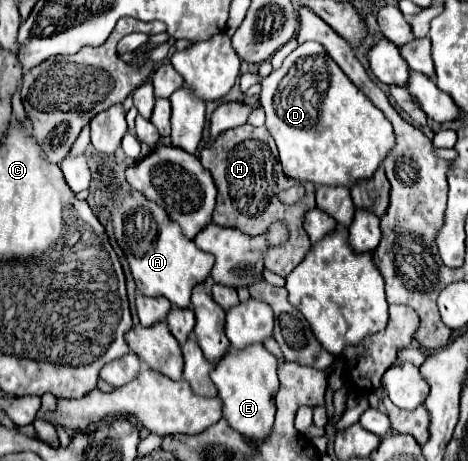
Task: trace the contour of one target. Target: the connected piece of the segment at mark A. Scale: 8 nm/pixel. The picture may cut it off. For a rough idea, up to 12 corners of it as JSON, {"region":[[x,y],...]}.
{"region":[[132,191],[112,213],[138,291],[190,307],[214,257]]}

